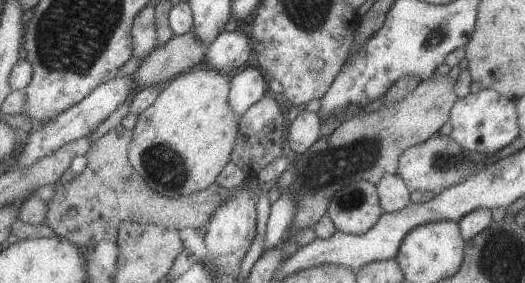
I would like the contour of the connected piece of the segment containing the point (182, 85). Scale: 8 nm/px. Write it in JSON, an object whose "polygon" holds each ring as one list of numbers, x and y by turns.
{"polygon":[[195,67,184,71,172,82,167,82,153,104,137,115,131,130,128,161,155,194,170,199,202,191,215,182,223,166,234,159,238,119,227,102,230,80,230,76,215,69,202,70]]}

